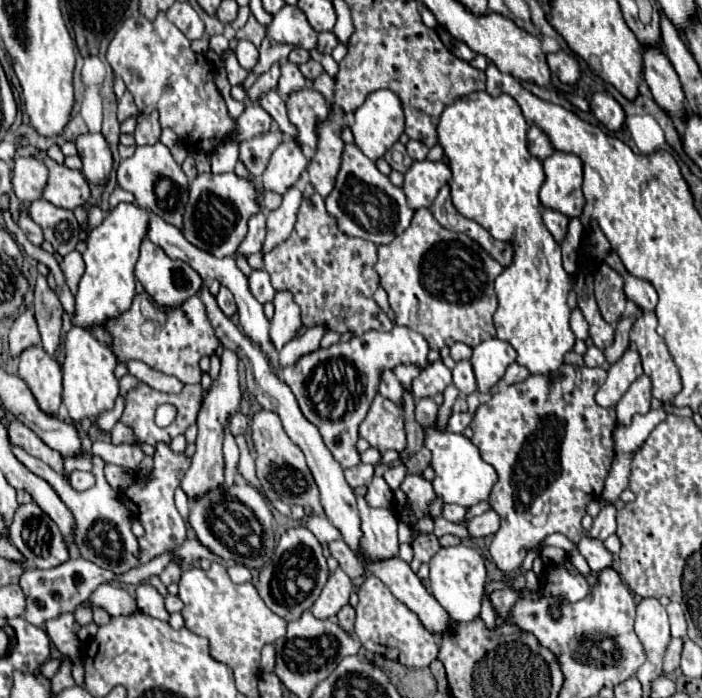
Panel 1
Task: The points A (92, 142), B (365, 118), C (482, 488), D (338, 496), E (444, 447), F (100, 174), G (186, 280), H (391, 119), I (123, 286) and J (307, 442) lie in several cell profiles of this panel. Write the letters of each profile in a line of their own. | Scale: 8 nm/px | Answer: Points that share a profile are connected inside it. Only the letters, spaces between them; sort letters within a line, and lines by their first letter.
A F
B H
C E
D J
G
I

